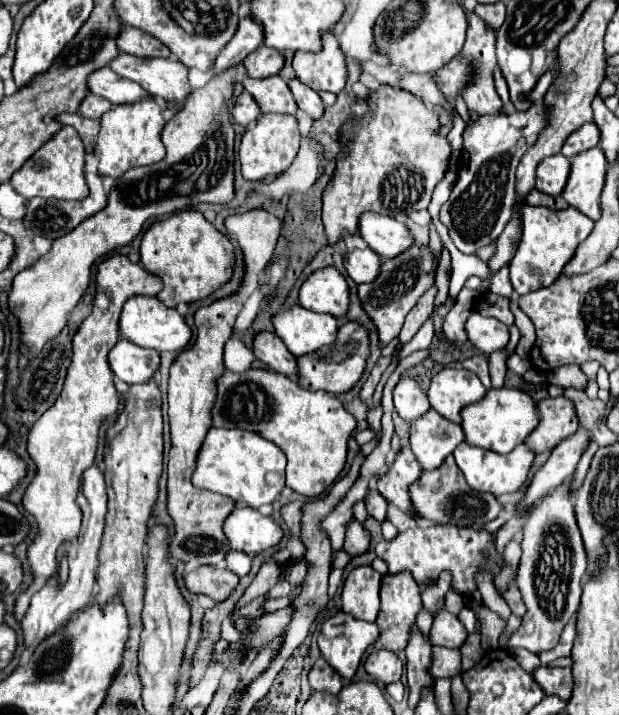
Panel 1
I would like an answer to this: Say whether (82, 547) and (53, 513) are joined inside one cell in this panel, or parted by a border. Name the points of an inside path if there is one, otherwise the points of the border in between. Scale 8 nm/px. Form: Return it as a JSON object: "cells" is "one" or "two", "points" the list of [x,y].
{"cells":"two","points":[[57,560],[59,548],[65,542],[69,542],[69,540],[76,540],[77,532],[79,532],[81,527],[82,510],[77,502],[77,498]]}

